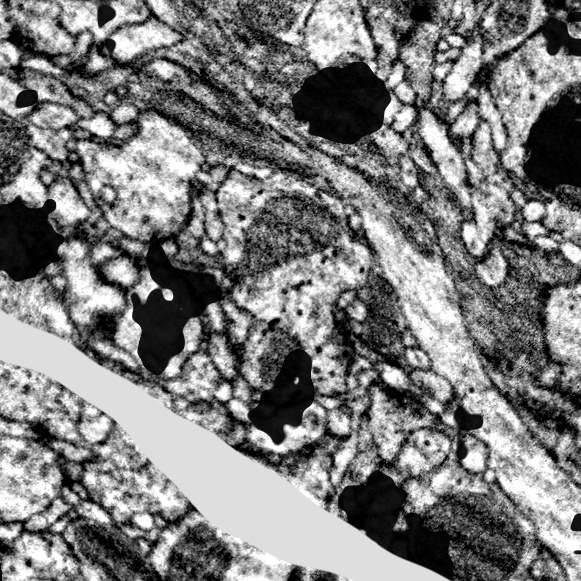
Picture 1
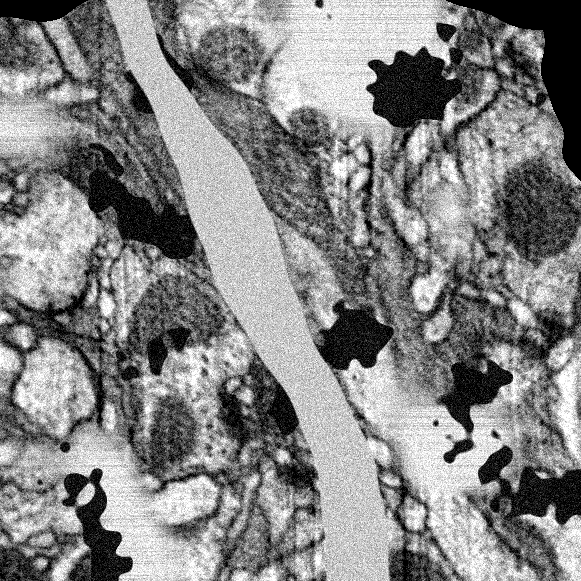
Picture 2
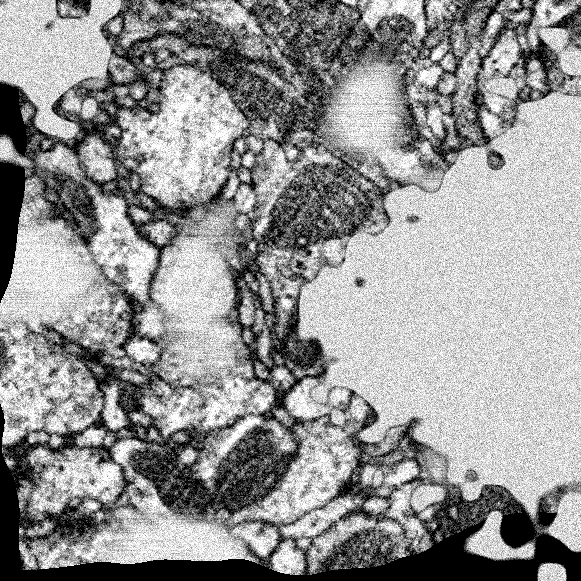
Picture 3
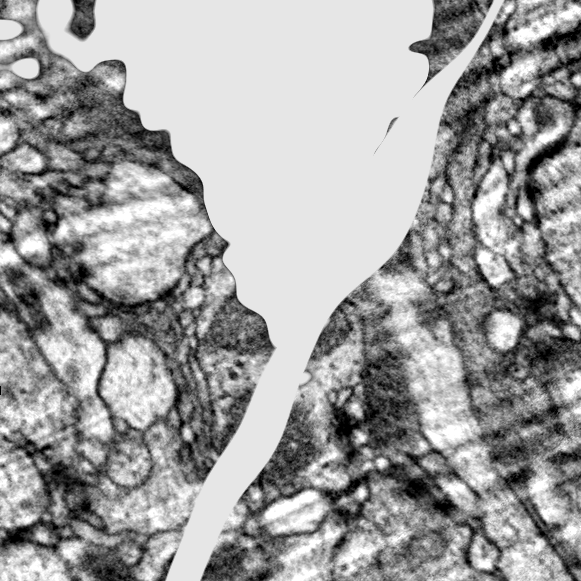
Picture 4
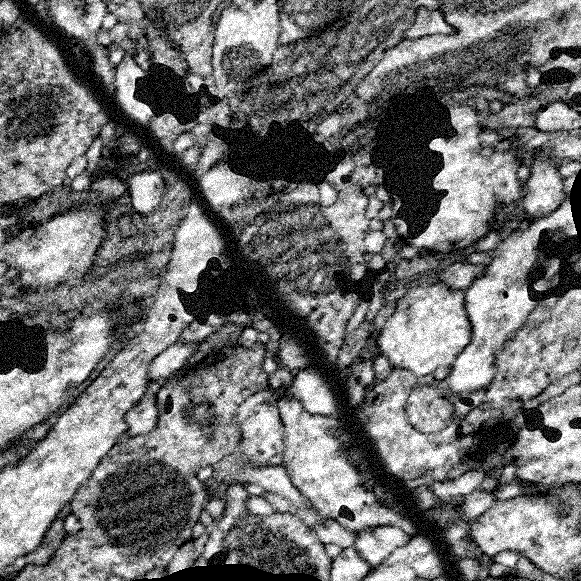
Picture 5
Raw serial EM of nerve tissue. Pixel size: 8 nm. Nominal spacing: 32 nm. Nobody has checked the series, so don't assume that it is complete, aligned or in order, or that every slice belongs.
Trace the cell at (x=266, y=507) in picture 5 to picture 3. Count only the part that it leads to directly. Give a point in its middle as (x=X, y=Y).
(x=373, y=505)

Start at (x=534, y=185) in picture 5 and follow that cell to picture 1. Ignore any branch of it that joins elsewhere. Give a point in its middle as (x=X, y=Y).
(x=69, y=209)

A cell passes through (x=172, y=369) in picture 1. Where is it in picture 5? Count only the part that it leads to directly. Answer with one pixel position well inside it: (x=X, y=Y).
(x=428, y=331)

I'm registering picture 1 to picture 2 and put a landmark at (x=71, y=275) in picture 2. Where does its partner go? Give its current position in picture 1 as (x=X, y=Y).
(x=175, y=202)

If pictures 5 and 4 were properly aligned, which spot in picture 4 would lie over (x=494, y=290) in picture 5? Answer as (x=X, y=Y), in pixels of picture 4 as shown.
(x=82, y=343)

